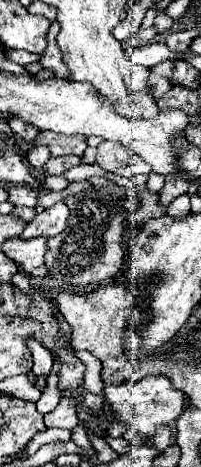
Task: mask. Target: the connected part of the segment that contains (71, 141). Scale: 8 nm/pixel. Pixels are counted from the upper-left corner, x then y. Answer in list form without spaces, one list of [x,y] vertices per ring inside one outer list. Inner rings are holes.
[[[39,131],[35,143],[31,143],[31,145],[23,143],[23,151],[27,153],[29,149],[33,149],[33,145],[39,145],[39,143],[47,145],[51,155],[55,155],[55,157],[59,157],[59,155],[77,155],[77,157],[81,157],[85,147],[88,147],[87,137],[81,134],[65,136],[59,133],[51,133],[51,131]]]

